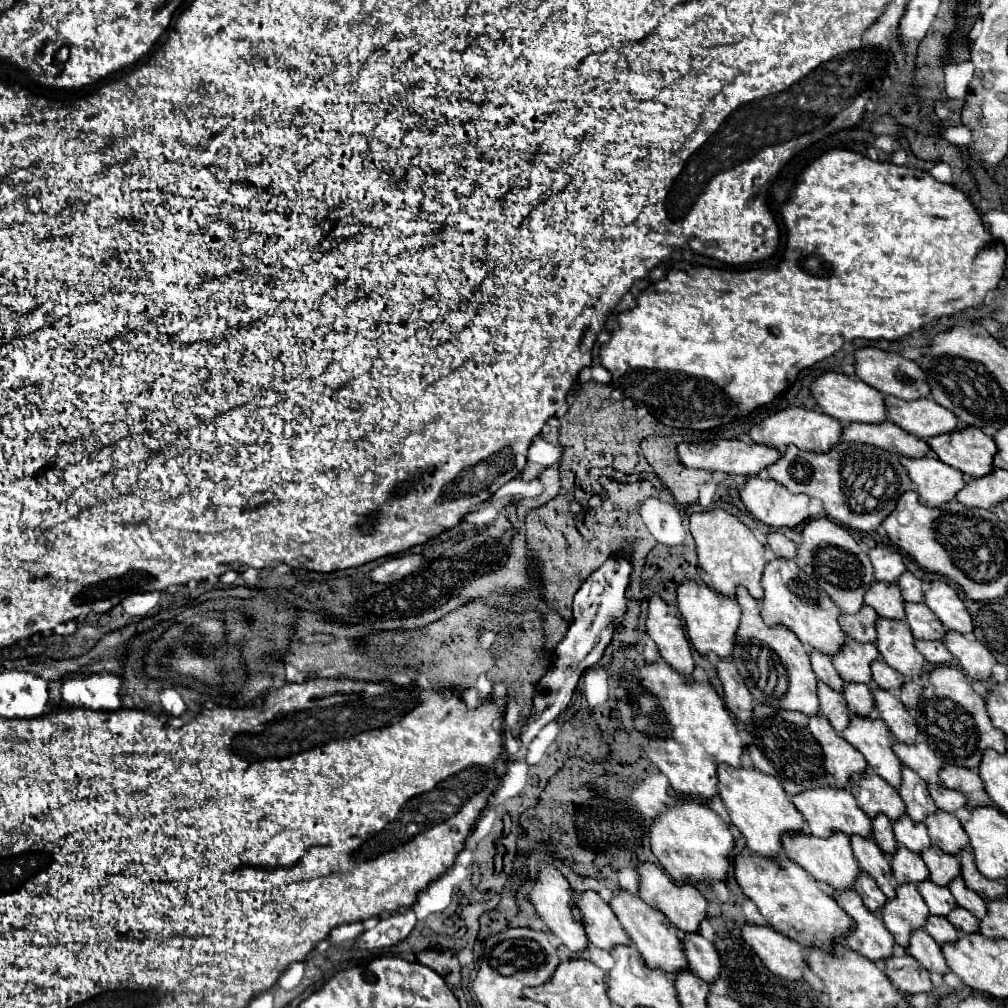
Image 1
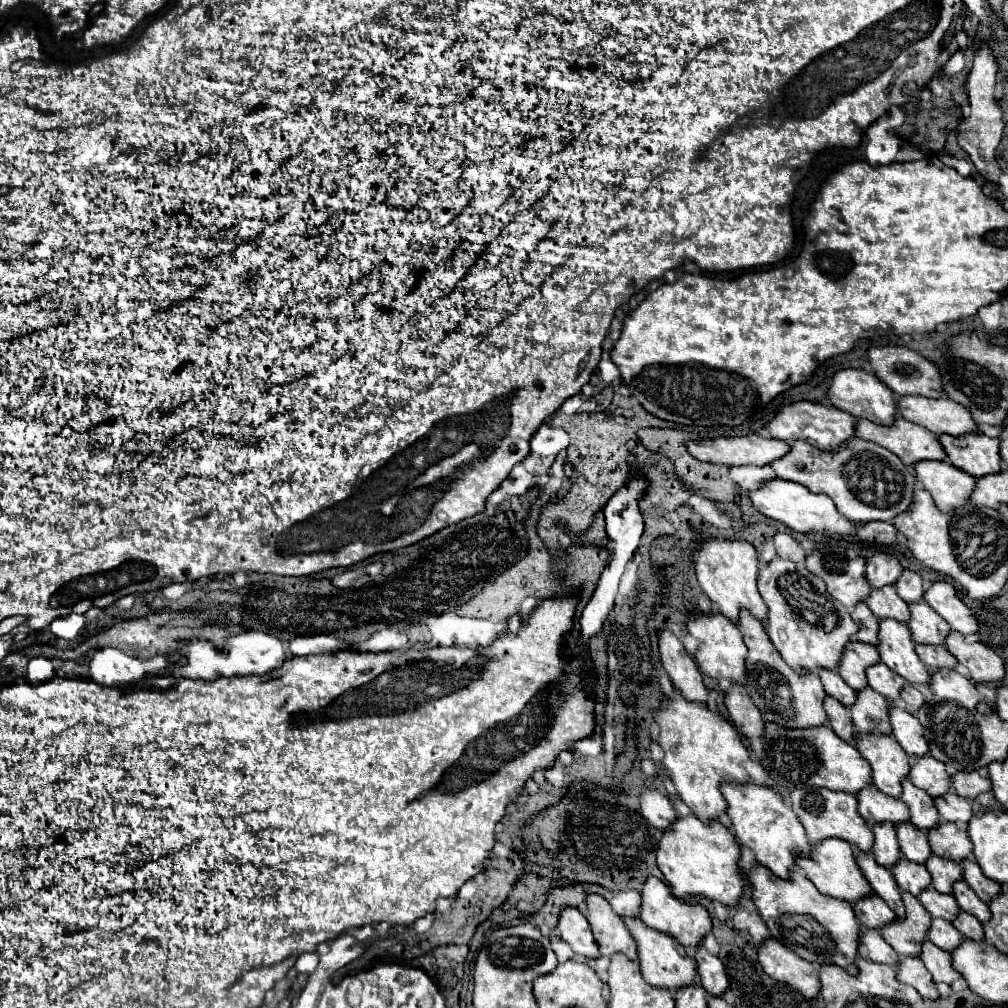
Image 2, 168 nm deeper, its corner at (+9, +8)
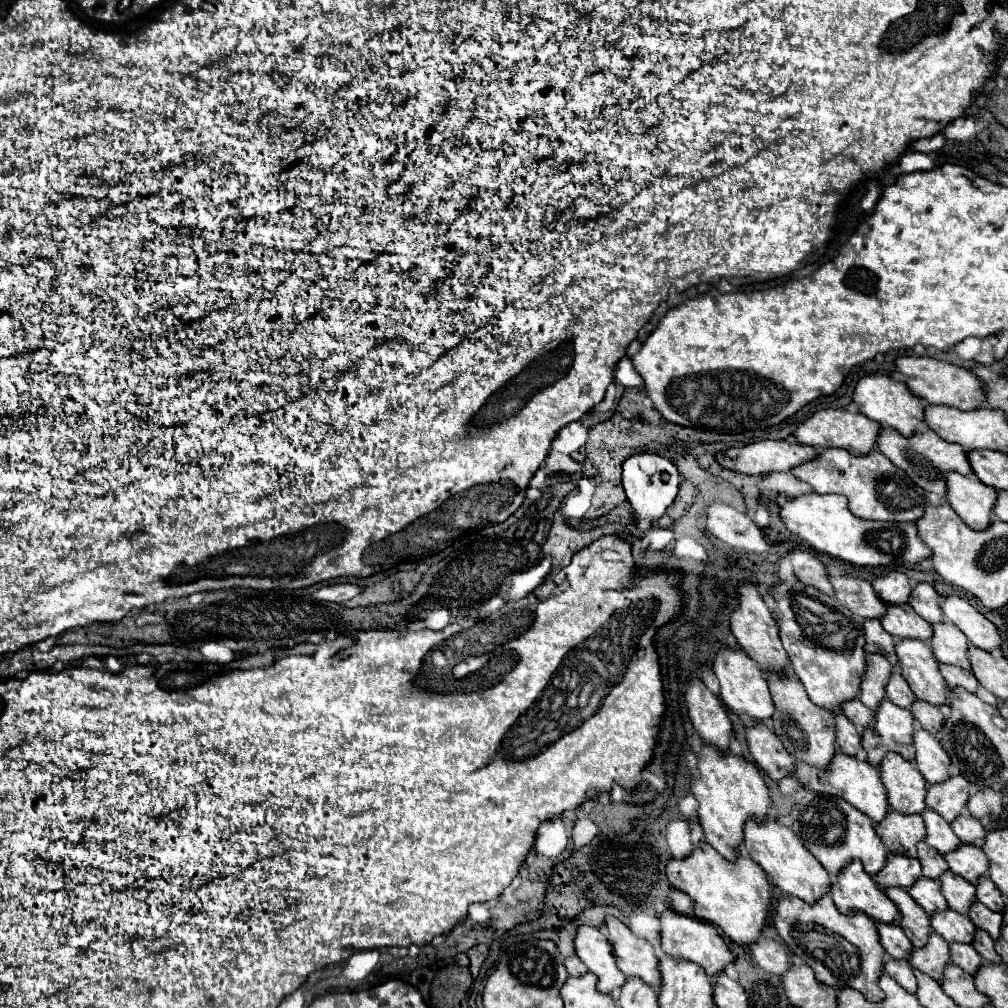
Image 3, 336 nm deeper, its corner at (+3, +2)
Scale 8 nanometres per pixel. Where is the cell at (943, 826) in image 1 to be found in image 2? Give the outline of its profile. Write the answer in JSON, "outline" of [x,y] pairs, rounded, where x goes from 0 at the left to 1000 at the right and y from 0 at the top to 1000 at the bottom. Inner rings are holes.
{"outline":[[[934,815],[930,823],[922,823],[920,831],[924,835],[926,847],[941,853],[955,853],[963,849],[963,833],[957,823],[953,823],[945,815]]]}

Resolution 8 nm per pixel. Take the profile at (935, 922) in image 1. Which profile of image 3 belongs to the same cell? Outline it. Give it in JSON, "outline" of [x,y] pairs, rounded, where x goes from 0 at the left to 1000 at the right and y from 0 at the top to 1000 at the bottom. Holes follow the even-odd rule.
{"outline":[[[943,937],[943,952],[945,956],[949,956],[951,960],[955,960],[955,964],[959,966],[967,966],[973,958],[975,958],[975,950],[967,944],[967,940],[961,937]]]}

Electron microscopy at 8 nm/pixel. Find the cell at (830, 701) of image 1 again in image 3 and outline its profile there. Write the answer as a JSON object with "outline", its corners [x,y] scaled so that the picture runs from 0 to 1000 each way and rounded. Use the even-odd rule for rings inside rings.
{"outline":[[[830,708],[828,714],[830,714],[830,720],[828,720],[830,722],[830,740],[834,742],[836,748],[850,750],[852,744],[854,744],[852,724],[836,708]]]}

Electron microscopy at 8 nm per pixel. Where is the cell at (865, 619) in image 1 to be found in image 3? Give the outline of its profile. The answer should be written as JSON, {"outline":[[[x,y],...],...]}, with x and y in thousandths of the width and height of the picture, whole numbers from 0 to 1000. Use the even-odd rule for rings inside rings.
{"outline":[[[858,615],[856,619],[858,623],[858,647],[870,647],[870,649],[876,649],[880,651],[880,655],[890,661],[892,655],[890,655],[890,649],[888,649],[888,633],[876,625],[874,617],[872,615]]]}

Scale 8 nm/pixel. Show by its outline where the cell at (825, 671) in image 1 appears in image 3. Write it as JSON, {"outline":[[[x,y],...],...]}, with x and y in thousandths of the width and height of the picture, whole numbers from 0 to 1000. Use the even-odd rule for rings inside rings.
{"outline":[[[844,694],[842,698],[836,698],[834,706],[836,706],[852,724],[858,724],[858,722],[866,722],[866,720],[868,720],[868,706],[862,704],[860,700],[856,700],[852,694]]]}

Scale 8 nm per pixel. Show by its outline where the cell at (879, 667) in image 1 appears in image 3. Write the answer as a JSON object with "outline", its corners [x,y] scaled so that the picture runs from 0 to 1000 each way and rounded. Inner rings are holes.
{"outline":[[[894,667],[884,669],[884,675],[880,679],[880,692],[894,702],[902,702],[908,696],[908,688],[904,683],[900,683],[900,675],[896,675]]]}

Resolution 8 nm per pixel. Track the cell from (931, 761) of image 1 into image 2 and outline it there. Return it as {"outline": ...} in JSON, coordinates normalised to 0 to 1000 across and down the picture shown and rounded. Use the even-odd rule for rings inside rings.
{"outline":[[[904,750],[904,764],[902,774],[916,782],[922,790],[936,790],[941,786],[941,768],[936,756],[930,756],[926,750]]]}

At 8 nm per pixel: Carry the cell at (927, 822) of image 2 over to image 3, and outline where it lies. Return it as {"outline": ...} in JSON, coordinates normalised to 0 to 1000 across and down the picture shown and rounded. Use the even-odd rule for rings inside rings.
{"outline":[[[922,802],[916,804],[914,810],[916,810],[918,819],[920,819],[920,831],[918,831],[918,835],[924,841],[928,841],[934,847],[939,847],[939,845],[947,843],[953,837],[953,833],[947,829],[947,825],[943,825],[943,819],[934,810],[930,810]]]}

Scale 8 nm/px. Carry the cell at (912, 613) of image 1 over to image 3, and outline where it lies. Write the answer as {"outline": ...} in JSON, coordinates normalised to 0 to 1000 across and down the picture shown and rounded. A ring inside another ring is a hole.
{"outline":[[[943,617],[926,619],[926,625],[928,625],[928,631],[924,633],[924,643],[928,653],[936,659],[945,659],[945,661],[963,665],[963,659],[959,653],[959,645],[961,645],[959,631]]]}

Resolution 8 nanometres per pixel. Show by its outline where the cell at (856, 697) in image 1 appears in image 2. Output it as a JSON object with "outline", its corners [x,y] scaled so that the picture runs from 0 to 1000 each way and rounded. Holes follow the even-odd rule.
{"outline":[[[862,681],[850,685],[850,696],[844,700],[844,712],[850,726],[874,726],[882,728],[884,718],[880,710],[882,694],[870,687],[866,687]]]}

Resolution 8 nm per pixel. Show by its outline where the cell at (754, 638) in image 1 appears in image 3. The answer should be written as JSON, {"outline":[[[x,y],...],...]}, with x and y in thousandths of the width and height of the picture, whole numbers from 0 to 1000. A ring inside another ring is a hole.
{"outline":[[[761,669],[763,673],[763,685],[767,690],[767,698],[769,698],[769,710],[765,712],[763,720],[767,722],[767,726],[773,730],[773,734],[777,736],[777,740],[785,746],[785,750],[791,756],[797,758],[805,758],[811,762],[822,762],[824,752],[830,746],[828,740],[828,710],[824,710],[824,706],[820,706],[818,702],[813,702],[809,698],[805,698],[801,687],[797,687],[797,681],[793,679],[791,673],[777,673],[777,671],[769,671],[769,669]]]}

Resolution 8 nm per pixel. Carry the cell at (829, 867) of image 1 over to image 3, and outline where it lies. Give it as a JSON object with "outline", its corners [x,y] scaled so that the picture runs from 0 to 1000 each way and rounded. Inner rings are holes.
{"outline":[[[852,853],[844,855],[824,877],[824,889],[832,905],[856,905],[868,915],[890,917],[894,907],[890,899],[878,889],[868,873],[856,863]]]}

